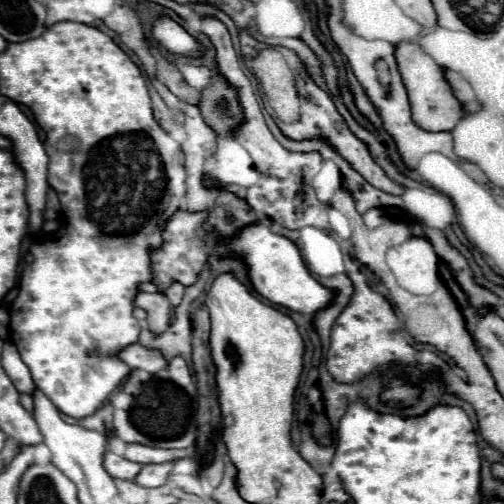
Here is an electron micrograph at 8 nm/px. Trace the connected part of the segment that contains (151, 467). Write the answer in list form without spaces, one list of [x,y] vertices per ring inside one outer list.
[[[165,462],[165,464],[145,464],[139,476],[135,478],[137,484],[141,486],[163,486],[169,478],[169,472],[173,470],[175,462]]]

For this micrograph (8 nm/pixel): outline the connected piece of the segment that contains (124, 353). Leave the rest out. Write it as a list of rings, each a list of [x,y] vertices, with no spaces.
[[[131,344],[129,348],[121,350],[119,356],[129,368],[143,368],[151,374],[155,374],[159,370],[167,370],[167,366],[169,366],[169,362],[161,350],[145,348],[141,344]]]

